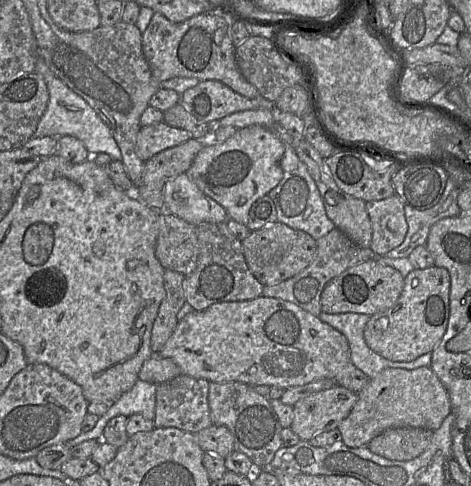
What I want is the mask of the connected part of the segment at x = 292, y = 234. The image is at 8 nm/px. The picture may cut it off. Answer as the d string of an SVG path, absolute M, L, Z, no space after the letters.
M275 222L250 234L242 241L242 249L247 265L255 278L264 286L287 280L303 269L314 259L317 241L308 233Z

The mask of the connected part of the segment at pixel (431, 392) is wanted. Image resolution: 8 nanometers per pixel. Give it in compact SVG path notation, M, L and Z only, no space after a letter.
M419 367L413 370L385 368L371 378L367 386L357 395L358 400L350 414L338 426L342 442L349 447L367 446L373 438L391 428L421 428L435 431L451 413L448 392L430 367Z

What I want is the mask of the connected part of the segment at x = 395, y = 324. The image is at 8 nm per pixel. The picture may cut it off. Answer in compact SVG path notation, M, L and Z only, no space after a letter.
M436 265L414 269L404 277L403 291L389 309L371 315L364 328L368 347L394 362L410 362L431 353L442 339L449 319L450 275Z

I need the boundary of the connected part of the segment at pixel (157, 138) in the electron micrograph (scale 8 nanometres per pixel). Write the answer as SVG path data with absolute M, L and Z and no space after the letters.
M165 122L141 127L136 139L136 153L146 162L159 152L178 146L193 136L190 132L169 126Z

